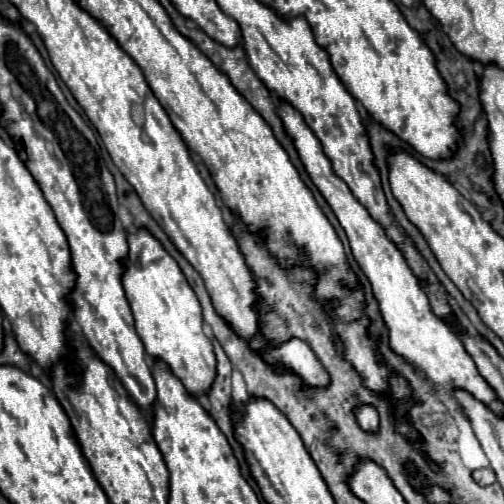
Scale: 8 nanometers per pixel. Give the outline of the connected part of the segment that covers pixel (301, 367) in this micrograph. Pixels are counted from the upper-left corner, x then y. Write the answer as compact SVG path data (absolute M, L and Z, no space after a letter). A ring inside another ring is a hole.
M291 339L289 343L267 351L265 359L269 359L269 363L281 363L287 369L295 371L309 387L323 387L325 383L329 383L327 371L321 367L315 353L309 349L307 343L299 339Z

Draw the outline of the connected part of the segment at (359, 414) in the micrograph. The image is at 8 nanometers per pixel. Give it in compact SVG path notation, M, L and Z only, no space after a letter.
M357 405L353 409L353 415L365 433L379 433L379 411L375 409L375 405Z

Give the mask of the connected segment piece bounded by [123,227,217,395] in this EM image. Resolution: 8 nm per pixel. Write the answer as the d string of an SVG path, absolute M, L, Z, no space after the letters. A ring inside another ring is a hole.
M145 227L127 233L127 243L129 253L123 263L123 287L133 309L135 327L145 345L145 351L151 357L163 359L191 395L205 393L205 387L213 383L217 361L213 355L213 345L203 331L201 305L197 303L195 291L187 283L177 261Z

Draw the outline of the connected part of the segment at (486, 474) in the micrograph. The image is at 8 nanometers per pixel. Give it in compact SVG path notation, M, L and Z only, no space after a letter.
M477 469L477 471L473 471L473 479L475 479L477 485L487 487L487 485L495 483L495 473L489 471L489 469Z

